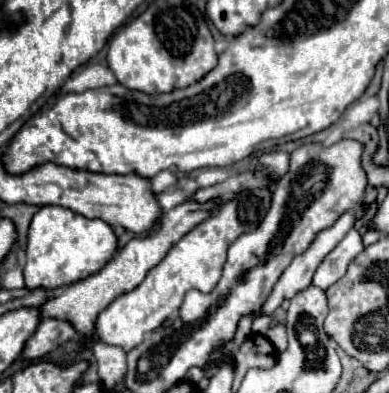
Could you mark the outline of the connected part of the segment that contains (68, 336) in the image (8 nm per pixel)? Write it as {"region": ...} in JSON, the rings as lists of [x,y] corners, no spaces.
{"region":[[[44,318],[40,322],[40,326],[36,328],[36,332],[26,342],[26,346],[20,354],[20,360],[22,362],[24,360],[42,360],[50,352],[54,352],[56,348],[60,348],[62,344],[72,340],[74,336],[76,336],[76,330],[68,322]]]}

